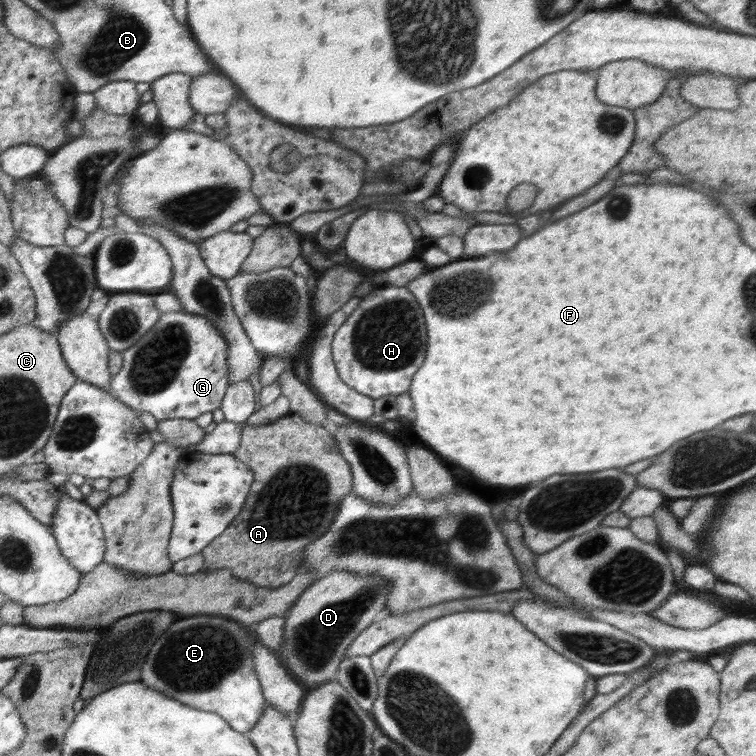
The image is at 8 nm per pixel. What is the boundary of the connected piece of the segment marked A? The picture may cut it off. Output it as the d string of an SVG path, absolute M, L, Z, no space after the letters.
M296 413L273 423L251 425L246 422L241 432L240 447L233 455L254 472L254 482L240 514L200 552L204 562L198 573L228 569L239 580L274 590L292 581L300 567L304 546L318 540L330 528L340 506L340 498L352 492L352 467L337 452L335 438L322 425L306 422Z

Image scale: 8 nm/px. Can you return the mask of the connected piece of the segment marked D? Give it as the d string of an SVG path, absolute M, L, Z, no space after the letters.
M334 570L302 592L284 615L284 644L282 650L277 653L289 674L308 686L318 686L334 678L348 646L362 630L376 623L382 616L386 596L392 588L393 586L388 586L387 580L380 575L372 577L352 571Z

